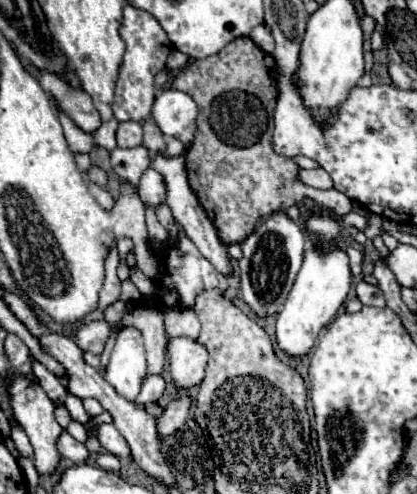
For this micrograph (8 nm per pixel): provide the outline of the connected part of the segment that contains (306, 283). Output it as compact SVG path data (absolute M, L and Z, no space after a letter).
M319 243L305 251L303 267L297 273L293 289L283 305L283 311L277 317L277 343L279 347L293 357L309 353L315 345L319 331L337 315L339 307L345 303L351 289L351 269L345 249L333 247L323 249Z

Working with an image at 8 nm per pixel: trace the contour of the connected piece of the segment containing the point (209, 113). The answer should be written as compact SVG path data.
M239 37L227 43L219 53L209 55L199 61L191 61L185 69L181 69L173 81L173 89L185 91L191 95L199 107L197 115L197 133L191 141L185 165L187 177L193 193L199 203L207 211L219 239L223 245L243 243L255 229L257 221L265 215L271 215L279 209L287 209L303 199L313 199L317 205L337 213L339 217L353 211L353 201L339 191L321 191L299 181L299 165L285 155L277 155L273 151L271 135L273 135L273 109L277 103L277 63L273 55L259 49L249 37Z

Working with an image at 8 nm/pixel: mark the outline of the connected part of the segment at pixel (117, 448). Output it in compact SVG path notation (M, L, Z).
M103 423L97 427L97 435L99 435L99 441L101 441L101 447L107 449L109 453L117 455L119 459L127 459L131 453L129 453L129 445L127 441L123 439L123 435L115 429L115 425L111 423Z

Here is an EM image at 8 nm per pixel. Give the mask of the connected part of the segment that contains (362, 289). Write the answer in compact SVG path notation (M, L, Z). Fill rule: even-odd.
M359 281L355 291L357 291L357 299L359 299L363 305L385 307L385 297L383 297L383 293L379 293L379 287L369 285L369 283L365 283L365 281Z

